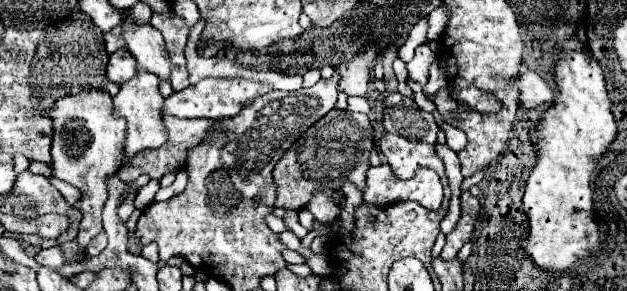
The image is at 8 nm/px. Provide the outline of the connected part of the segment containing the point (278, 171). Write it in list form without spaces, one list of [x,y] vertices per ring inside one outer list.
[[[333,108],[329,114],[325,114],[317,124],[313,124],[307,132],[303,132],[289,150],[283,152],[279,164],[273,168],[273,178],[277,184],[277,208],[287,210],[301,210],[309,204],[309,200],[321,192],[321,190],[339,190],[345,182],[355,184],[359,190],[365,190],[367,186],[367,170],[371,168],[369,156],[371,148],[377,148],[375,130],[371,126],[371,120],[367,114],[361,112],[349,112],[349,110],[337,110]]]

